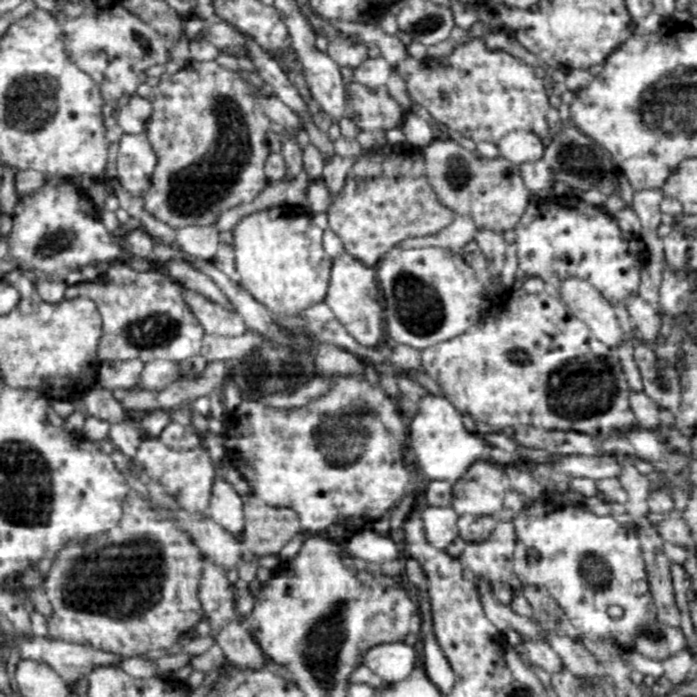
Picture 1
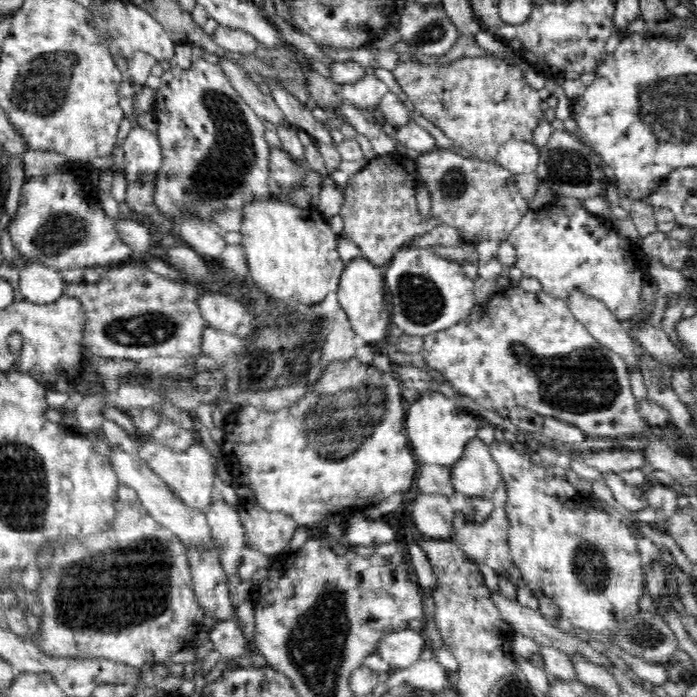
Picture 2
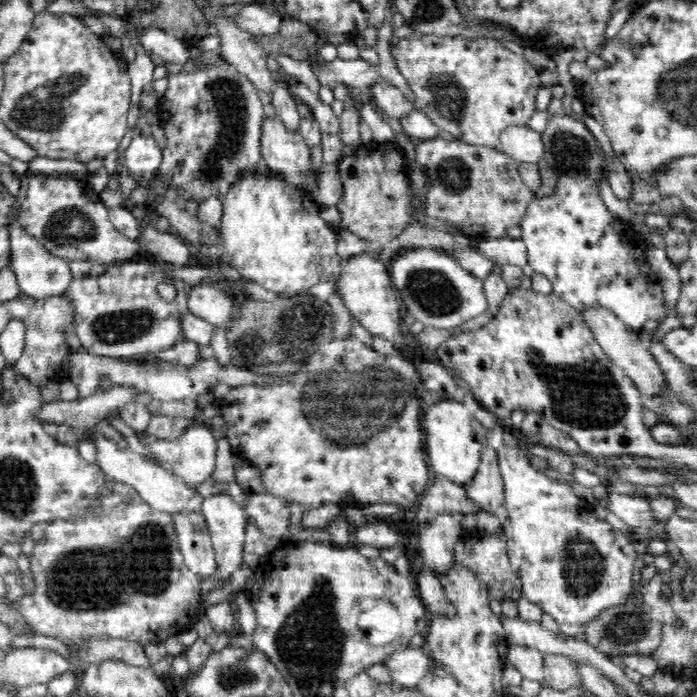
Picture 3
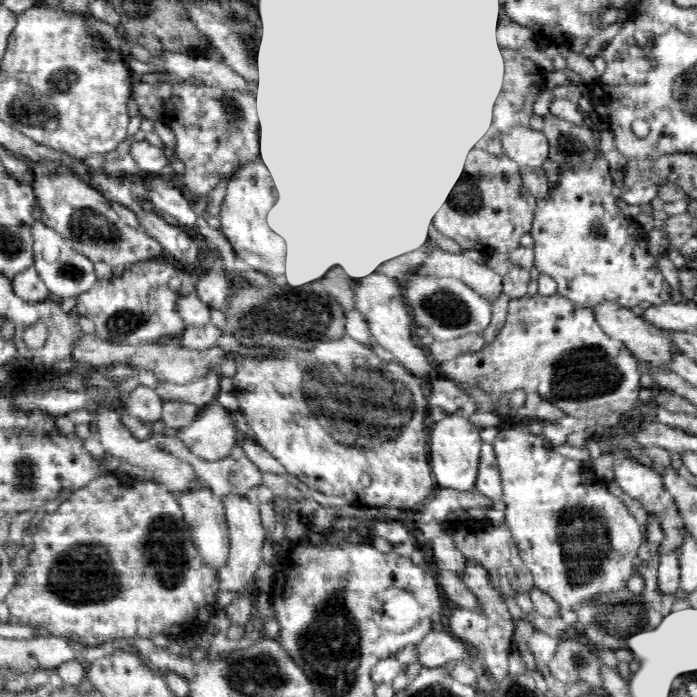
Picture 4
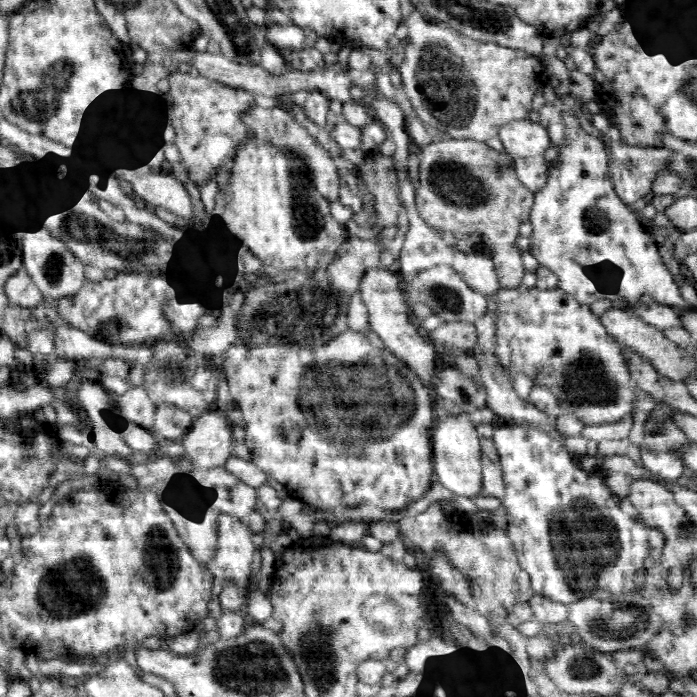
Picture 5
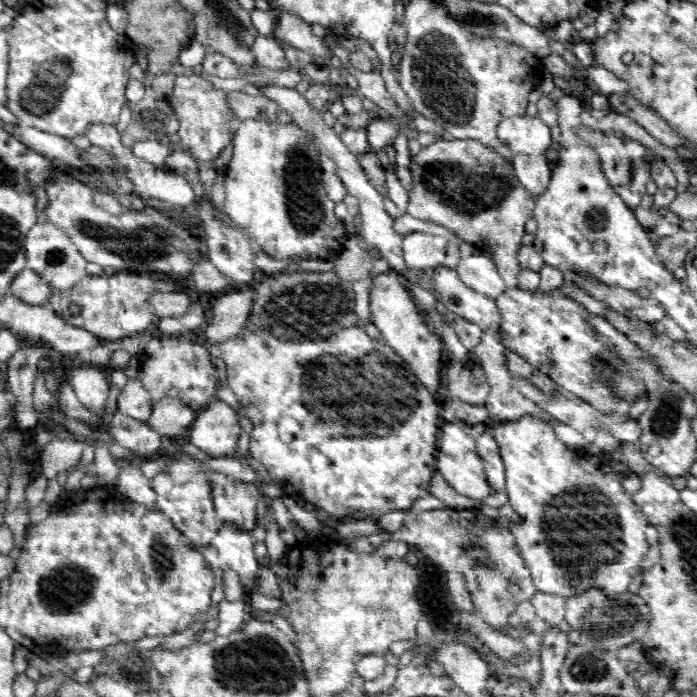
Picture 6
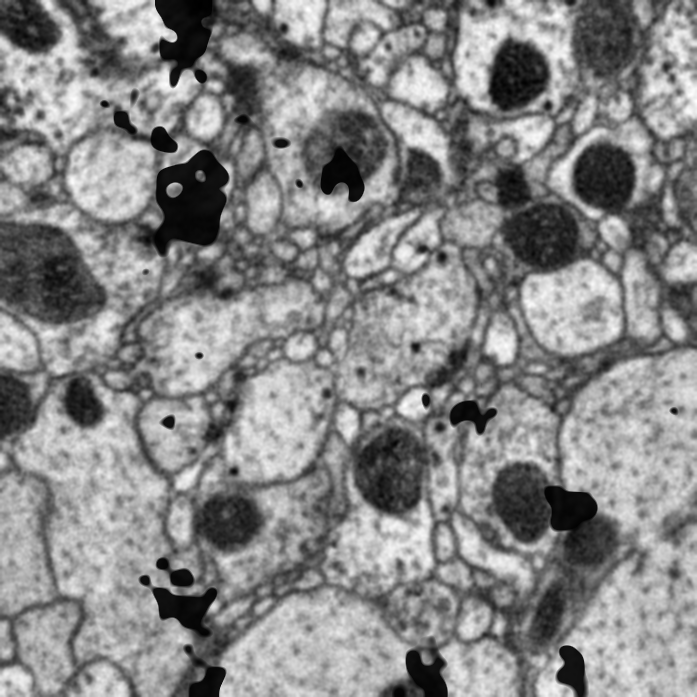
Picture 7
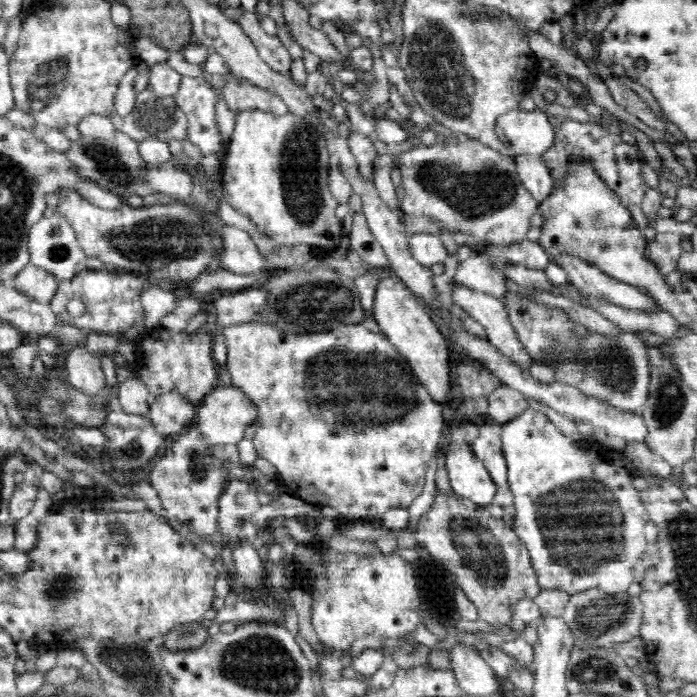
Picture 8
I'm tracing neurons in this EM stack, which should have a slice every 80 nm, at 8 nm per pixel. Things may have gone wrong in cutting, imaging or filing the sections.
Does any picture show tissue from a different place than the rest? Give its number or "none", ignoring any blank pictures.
7

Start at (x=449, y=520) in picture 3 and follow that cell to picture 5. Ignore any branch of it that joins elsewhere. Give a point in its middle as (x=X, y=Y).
(x=456, y=584)

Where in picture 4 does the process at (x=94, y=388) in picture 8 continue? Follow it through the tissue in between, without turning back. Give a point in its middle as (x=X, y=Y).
(x=178, y=476)

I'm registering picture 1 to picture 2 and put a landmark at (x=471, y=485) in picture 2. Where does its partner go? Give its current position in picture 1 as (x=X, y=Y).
(x=478, y=503)

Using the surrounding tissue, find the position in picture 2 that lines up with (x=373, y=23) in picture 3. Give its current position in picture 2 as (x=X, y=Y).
(x=376, y=43)

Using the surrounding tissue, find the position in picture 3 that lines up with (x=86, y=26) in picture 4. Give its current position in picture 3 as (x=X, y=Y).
(x=98, y=24)

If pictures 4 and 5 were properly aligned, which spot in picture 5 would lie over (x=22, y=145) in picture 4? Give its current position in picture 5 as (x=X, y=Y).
(x=15, y=144)

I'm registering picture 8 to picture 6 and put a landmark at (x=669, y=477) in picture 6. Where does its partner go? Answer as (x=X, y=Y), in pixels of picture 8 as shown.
(x=669, y=477)

